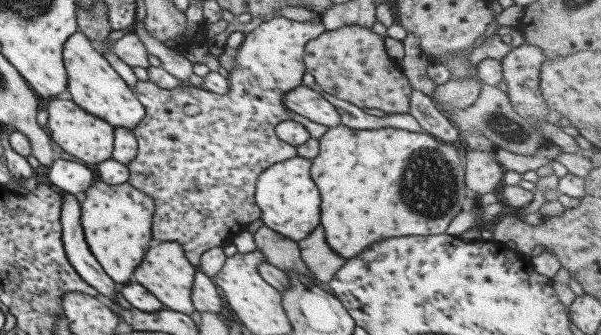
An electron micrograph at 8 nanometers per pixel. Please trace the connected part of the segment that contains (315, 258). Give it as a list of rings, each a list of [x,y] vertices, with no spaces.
[[[316,226],[308,236],[299,240],[297,246],[300,259],[316,281],[327,284],[334,278],[336,270],[344,264],[344,258],[340,258],[326,246],[320,226]]]

